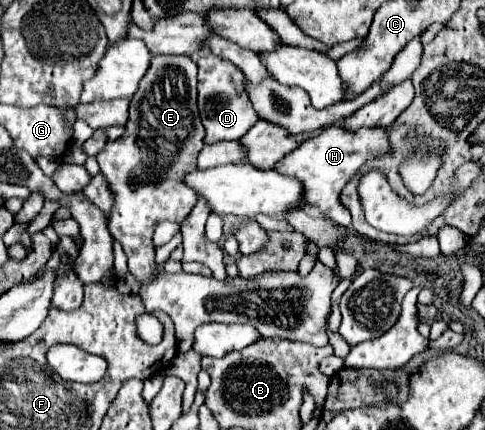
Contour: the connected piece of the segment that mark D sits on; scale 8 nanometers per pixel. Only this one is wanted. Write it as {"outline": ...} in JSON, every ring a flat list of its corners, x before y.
{"outline":[[205,55,197,61,199,65,199,113,205,127,205,143,219,143,219,141,231,141,239,139,251,125,255,125,255,109,243,93,245,77,239,75,239,69,235,65,227,65,227,61,219,61,219,57]]}

